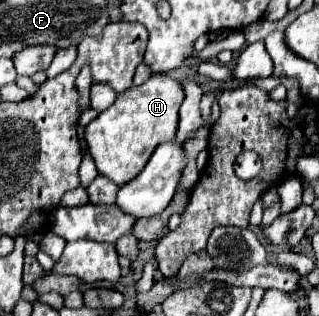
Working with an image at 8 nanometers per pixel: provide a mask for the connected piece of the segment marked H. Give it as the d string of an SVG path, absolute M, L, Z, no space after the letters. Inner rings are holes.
M153 74L141 86L131 86L129 90L121 92L113 106L101 112L85 128L85 142L99 174L111 178L117 186L133 180L133 176L145 168L157 144L175 138L183 96L181 82L169 78L167 74Z

